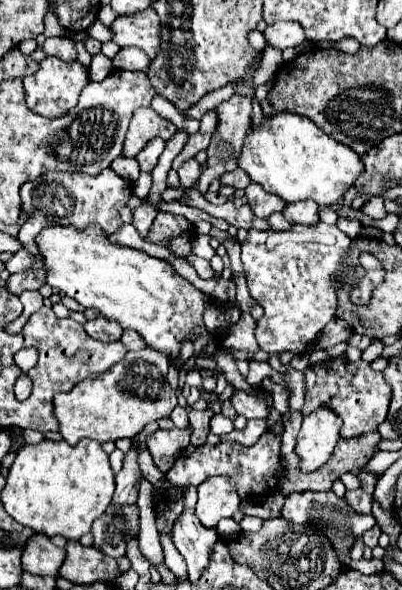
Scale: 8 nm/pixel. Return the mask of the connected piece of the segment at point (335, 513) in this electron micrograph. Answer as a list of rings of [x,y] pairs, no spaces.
[[[332,490],[330,492],[290,492],[286,496],[286,502],[280,508],[280,512],[292,524],[308,524],[308,526],[314,526],[320,532],[324,532],[330,538],[330,542],[334,544],[342,562],[348,560],[348,550],[350,550],[354,538],[362,536],[366,530],[370,530],[376,524],[372,514],[364,514],[364,516],[354,514],[348,508],[348,504],[344,502],[344,498],[338,498]]]

